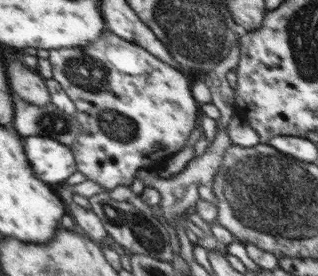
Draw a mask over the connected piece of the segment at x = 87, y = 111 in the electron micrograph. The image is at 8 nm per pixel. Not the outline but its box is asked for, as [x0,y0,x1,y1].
[49,32,201,191]

